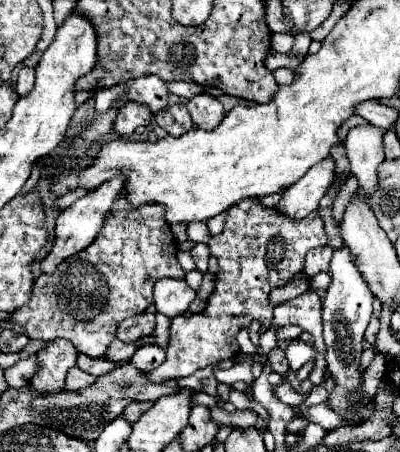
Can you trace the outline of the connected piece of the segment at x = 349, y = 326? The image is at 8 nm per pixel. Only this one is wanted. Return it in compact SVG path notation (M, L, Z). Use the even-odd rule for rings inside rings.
M343 244L341 248L333 250L333 258L329 264L329 276L333 278L325 302L323 302L323 340L327 346L325 360L331 376L337 380L337 386L329 394L329 408L339 412L343 418L359 420L359 416L351 410L355 402L363 402L365 398L359 396L359 384L361 384L361 372L359 368L359 358L361 358L361 342L363 342L363 332L369 324L369 318L373 314L373 294L367 288L367 282L363 274L357 268L357 262L353 254L349 252L349 246Z

